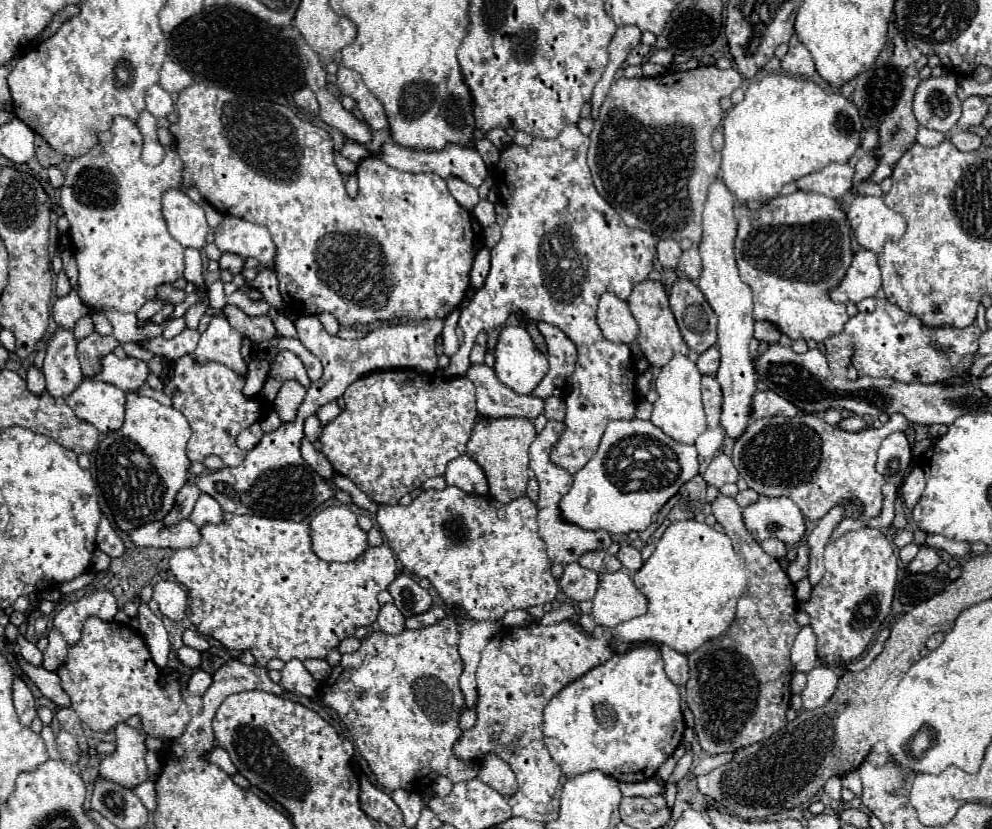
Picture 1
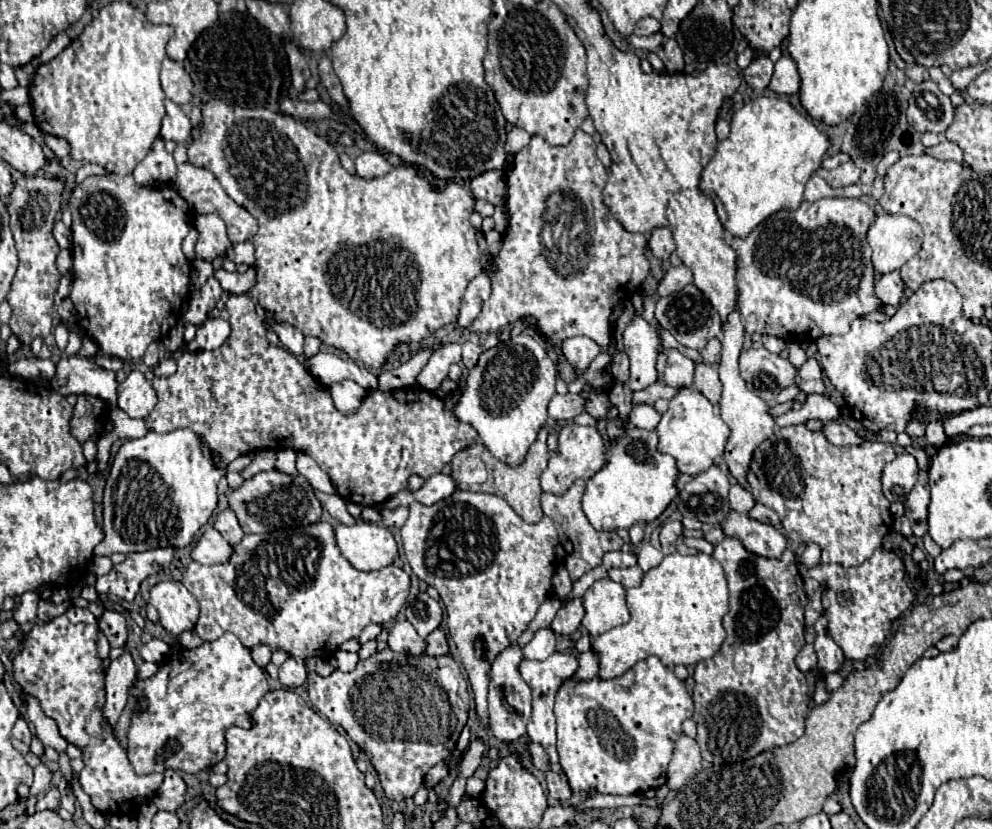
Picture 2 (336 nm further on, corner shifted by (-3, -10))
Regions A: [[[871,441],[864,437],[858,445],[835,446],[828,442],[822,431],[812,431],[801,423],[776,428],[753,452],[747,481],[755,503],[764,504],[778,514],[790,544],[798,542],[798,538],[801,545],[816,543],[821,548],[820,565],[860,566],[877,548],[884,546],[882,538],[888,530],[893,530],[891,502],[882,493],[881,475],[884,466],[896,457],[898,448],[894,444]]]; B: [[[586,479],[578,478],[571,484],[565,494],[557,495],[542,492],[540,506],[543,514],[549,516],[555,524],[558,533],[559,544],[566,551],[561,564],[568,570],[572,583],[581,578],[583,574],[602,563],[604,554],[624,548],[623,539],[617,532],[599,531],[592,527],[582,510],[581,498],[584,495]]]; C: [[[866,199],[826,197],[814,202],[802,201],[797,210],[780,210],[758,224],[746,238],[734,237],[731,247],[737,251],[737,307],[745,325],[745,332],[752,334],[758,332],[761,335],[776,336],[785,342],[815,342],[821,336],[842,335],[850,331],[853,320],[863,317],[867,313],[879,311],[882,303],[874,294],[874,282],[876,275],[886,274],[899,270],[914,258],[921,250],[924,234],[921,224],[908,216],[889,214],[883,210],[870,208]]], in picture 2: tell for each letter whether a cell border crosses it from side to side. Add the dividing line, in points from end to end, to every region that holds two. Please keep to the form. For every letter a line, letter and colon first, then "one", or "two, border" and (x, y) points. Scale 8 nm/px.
A: one
B: one
C: two, border (877, 211), (867, 227), (866, 233), (867, 244), (871, 250), (870, 259), (876, 274)

